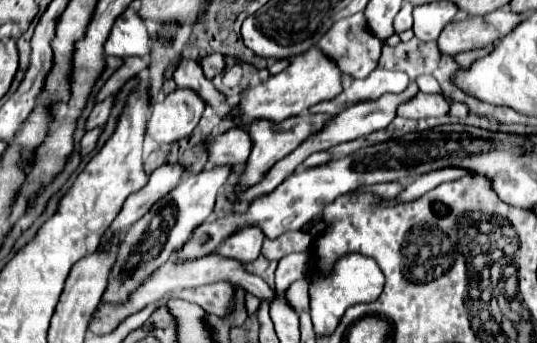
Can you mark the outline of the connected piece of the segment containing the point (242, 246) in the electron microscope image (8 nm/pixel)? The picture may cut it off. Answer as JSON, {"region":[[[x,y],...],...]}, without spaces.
{"region":[[[245,226],[243,230],[237,230],[235,234],[231,234],[231,238],[225,238],[219,252],[223,256],[237,258],[239,262],[247,264],[259,256],[263,240],[265,240],[265,234],[259,226]]]}

